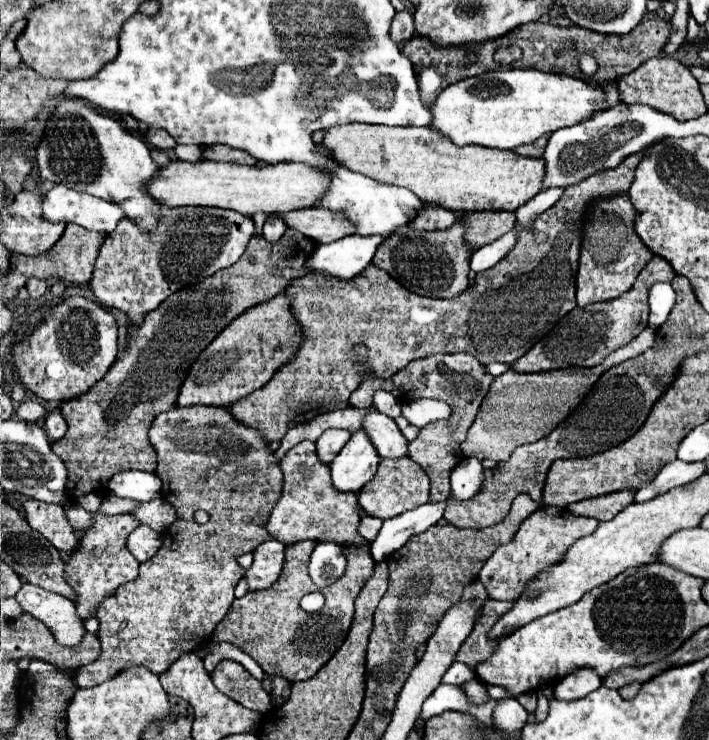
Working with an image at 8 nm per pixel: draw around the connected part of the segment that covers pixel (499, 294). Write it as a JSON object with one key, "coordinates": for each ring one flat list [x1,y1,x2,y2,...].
{"coordinates":[[644,151,628,155,628,159,624,159,618,167,594,173,590,179,566,187,562,199,554,207,544,211,534,223,534,231,548,233,548,239,544,243,536,243,534,231,518,229,518,243,504,257,504,261,478,273,474,285,458,297,452,299,420,297,404,289,386,271,382,271,372,263,360,275,346,281,324,273,308,273,304,279,296,279,296,283,290,283,290,287,284,293,292,299,292,313,296,315,296,321,304,329,302,347,296,353,296,357,290,363,286,363,280,371,276,371,274,377,264,387,238,399,230,407,232,415,238,421,258,429,264,435,264,439,272,445,280,441,286,435,286,431,298,423,304,423,328,411,346,409,350,393,358,389,358,385,352,385,352,345,366,345,368,355,366,361,360,365,362,373,376,375,380,379,392,377,396,371,404,369,406,363,416,357,428,357,434,353,462,351,474,355,482,365,488,365,492,361,514,363,534,343,538,343,566,313,570,313,576,307,574,291,576,291,576,273,582,245,584,213,588,205,598,199,626,195,642,157]]}

